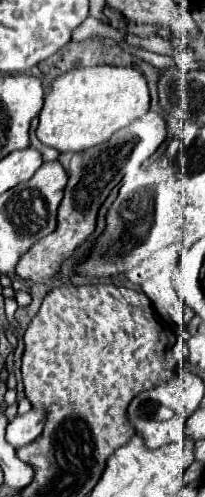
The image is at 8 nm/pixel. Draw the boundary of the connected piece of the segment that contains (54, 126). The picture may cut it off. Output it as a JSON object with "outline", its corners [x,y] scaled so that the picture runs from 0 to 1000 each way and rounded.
{"outline":[[[390,133],[283,153],[224,189],[176,274],[293,306],[390,306],[498,290],[566,262],[644,249],[732,213],[712,157],[644,133]]]}

